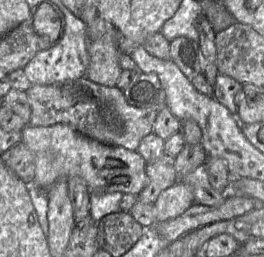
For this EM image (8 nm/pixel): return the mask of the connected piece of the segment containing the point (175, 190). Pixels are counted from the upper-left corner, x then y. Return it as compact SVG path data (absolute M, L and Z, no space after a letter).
M177 182L162 191L154 202L156 223L167 221L181 215L194 204L192 189L183 182Z

